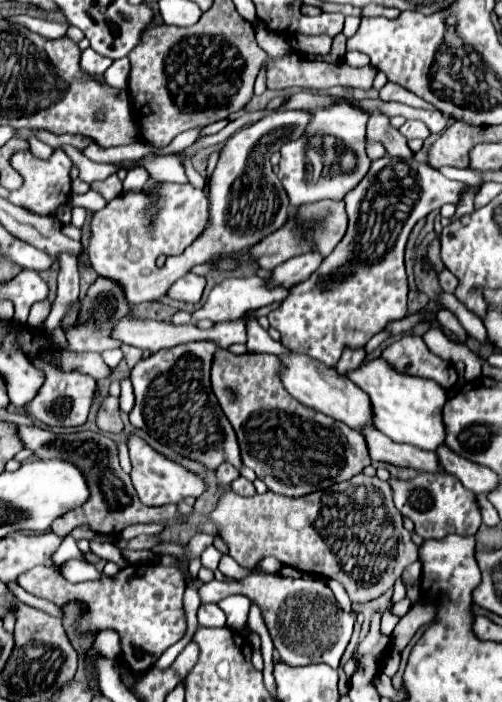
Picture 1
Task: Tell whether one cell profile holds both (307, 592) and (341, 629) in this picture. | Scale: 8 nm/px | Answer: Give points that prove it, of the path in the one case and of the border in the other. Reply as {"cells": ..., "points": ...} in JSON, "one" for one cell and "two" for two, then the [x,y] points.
{"cells":"one","points":[[317,621]]}

